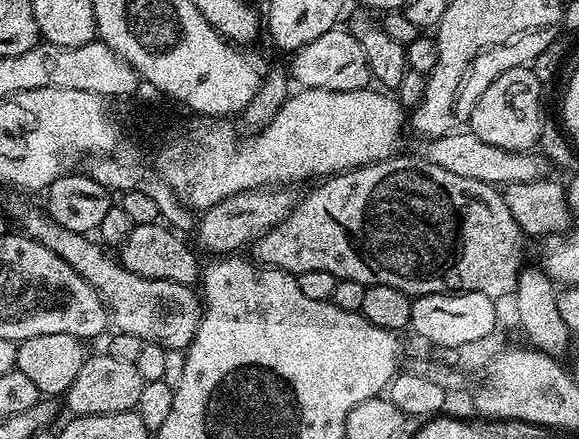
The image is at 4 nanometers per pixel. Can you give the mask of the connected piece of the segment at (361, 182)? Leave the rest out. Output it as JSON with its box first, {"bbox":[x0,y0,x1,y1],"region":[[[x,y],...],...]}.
{"bbox":[254,157,525,297],"region":[[[392,157],[382,159],[379,163],[371,163],[367,167],[357,167],[353,171],[336,173],[324,178],[304,199],[296,202],[295,208],[273,229],[269,229],[260,239],[255,240],[254,258],[260,264],[275,267],[278,271],[289,271],[294,276],[309,273],[309,269],[325,269],[325,273],[333,273],[336,279],[348,279],[362,283],[364,287],[373,285],[393,285],[406,295],[418,297],[421,295],[441,295],[457,291],[480,291],[492,297],[510,296],[515,290],[519,273],[524,266],[523,242],[525,236],[519,230],[517,221],[509,213],[507,202],[502,194],[492,184],[473,181],[473,177],[457,177],[457,173],[449,173],[449,169],[441,169],[441,165],[433,165],[425,157],[419,159],[399,159]]]}

